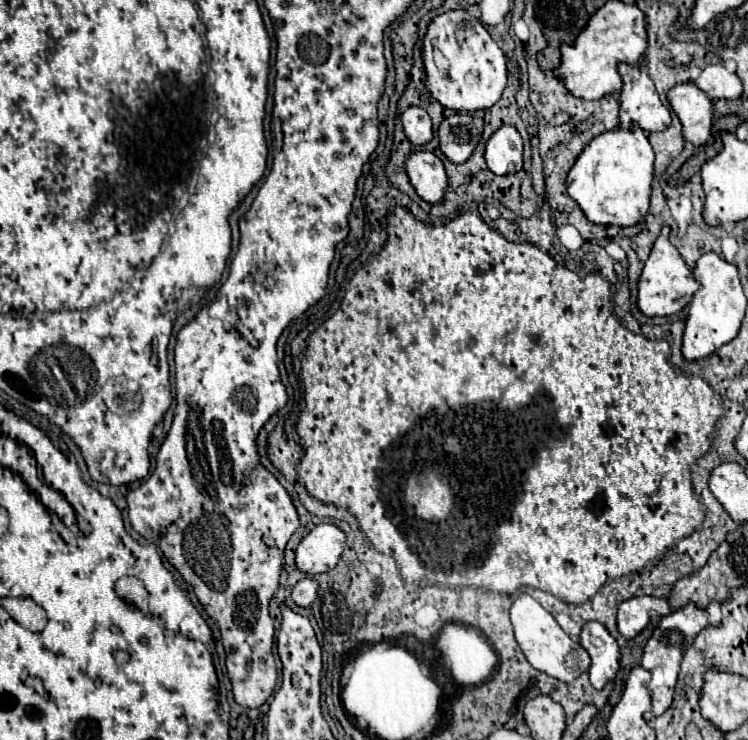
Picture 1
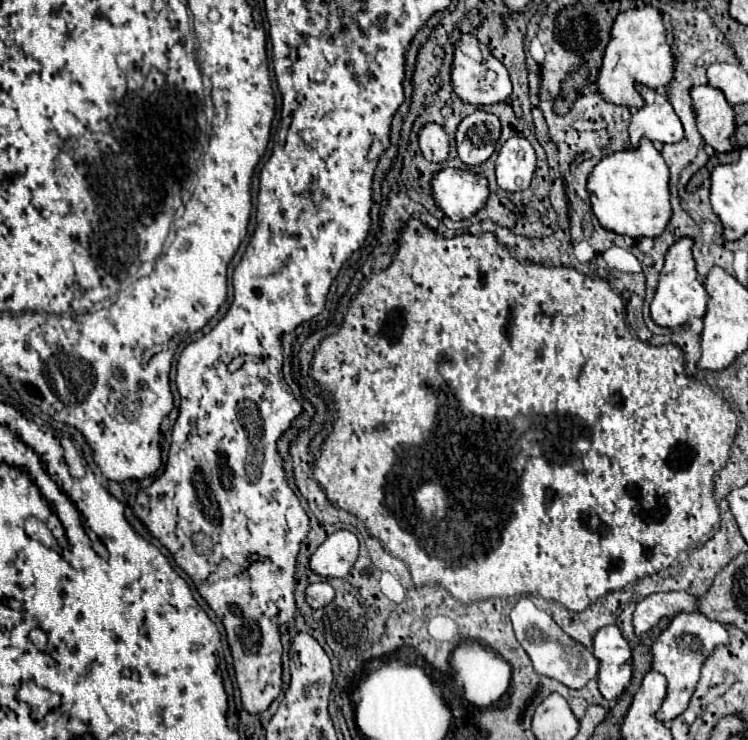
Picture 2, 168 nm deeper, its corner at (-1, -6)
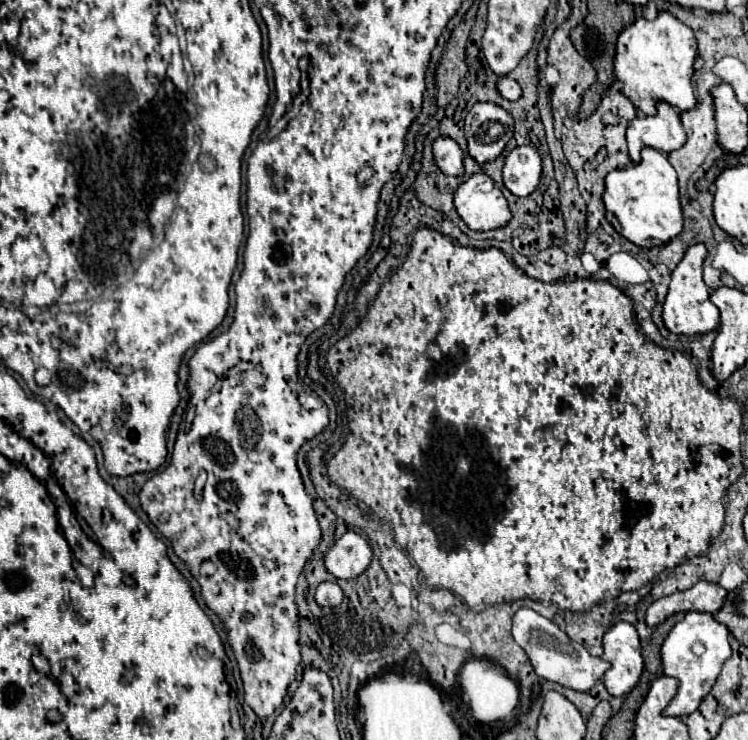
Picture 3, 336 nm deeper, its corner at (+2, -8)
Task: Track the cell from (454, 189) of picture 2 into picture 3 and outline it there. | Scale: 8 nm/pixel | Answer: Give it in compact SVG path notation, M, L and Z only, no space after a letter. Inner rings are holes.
M484 172L472 174L454 190L454 206L470 230L492 230L510 220L506 198Z

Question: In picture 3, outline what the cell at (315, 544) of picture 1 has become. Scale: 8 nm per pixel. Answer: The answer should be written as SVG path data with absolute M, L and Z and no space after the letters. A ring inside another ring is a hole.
M348 530L326 552L324 566L334 578L348 580L362 574L368 568L370 558L372 558L372 550L368 542L360 534Z

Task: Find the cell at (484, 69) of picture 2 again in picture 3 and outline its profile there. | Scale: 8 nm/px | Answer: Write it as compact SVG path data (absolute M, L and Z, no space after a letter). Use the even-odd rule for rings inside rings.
M500 76L498 82L496 82L496 88L502 94L502 98L506 98L506 100L518 100L520 94L522 94L518 82L512 80L512 78L508 78L508 76Z

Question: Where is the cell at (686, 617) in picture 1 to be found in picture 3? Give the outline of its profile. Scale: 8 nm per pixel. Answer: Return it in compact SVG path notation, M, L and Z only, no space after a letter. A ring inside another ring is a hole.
M686 612L686 616L670 630L662 644L662 668L666 676L678 680L678 690L672 702L664 708L664 716L688 716L700 706L702 698L716 682L724 660L732 654L726 634L728 628L716 622L708 612Z

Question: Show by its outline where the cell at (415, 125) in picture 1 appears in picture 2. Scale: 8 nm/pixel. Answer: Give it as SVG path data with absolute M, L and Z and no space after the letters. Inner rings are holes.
M427 124L419 136L421 152L431 162L445 162L449 158L449 136L439 124Z

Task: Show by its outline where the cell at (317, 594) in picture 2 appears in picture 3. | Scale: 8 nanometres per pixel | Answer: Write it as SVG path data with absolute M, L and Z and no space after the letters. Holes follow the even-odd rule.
M322 582L316 590L316 604L318 606L338 606L344 594L336 582Z

